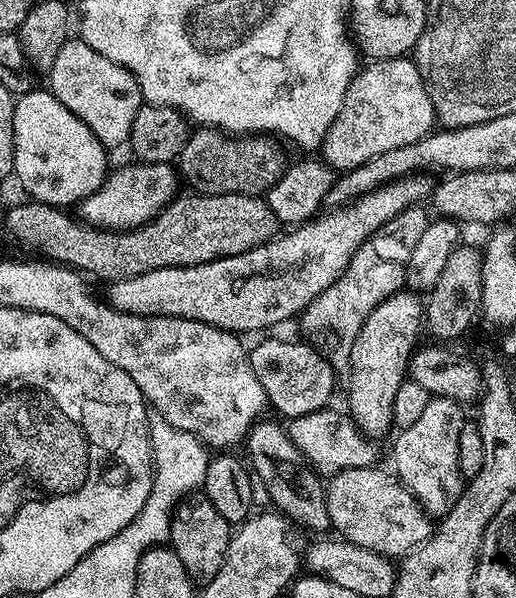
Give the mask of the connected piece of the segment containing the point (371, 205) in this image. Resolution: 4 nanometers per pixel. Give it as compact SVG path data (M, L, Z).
M409 174L391 180L343 206L333 207L336 208L333 212L325 211L276 235L249 252L205 264L183 264L181 268L159 268L123 276L107 285L106 303L131 316L190 318L237 334L272 328L291 316L299 317L310 302L340 277L352 255L365 247L390 218L427 201L434 184L424 176L427 175Z

